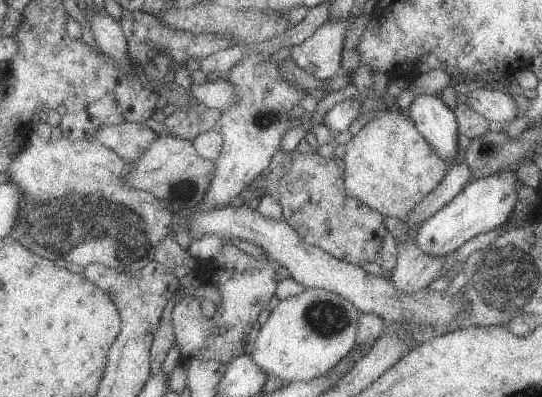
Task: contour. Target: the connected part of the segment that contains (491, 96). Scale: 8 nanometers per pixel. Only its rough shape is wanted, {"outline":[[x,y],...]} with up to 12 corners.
{"outline":[[479,82],[467,94],[475,112],[491,122],[520,116],[515,97]]}

